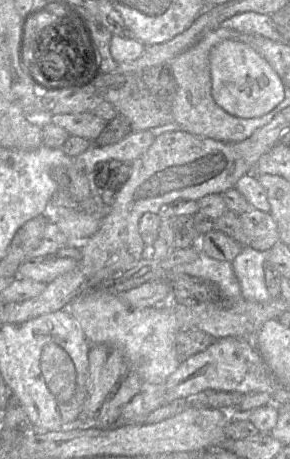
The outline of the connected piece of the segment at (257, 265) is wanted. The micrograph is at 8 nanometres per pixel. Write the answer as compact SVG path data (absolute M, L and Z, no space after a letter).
M245 246L231 262L240 283L242 297L249 301L267 303L273 299L265 282L266 261L267 252Z

